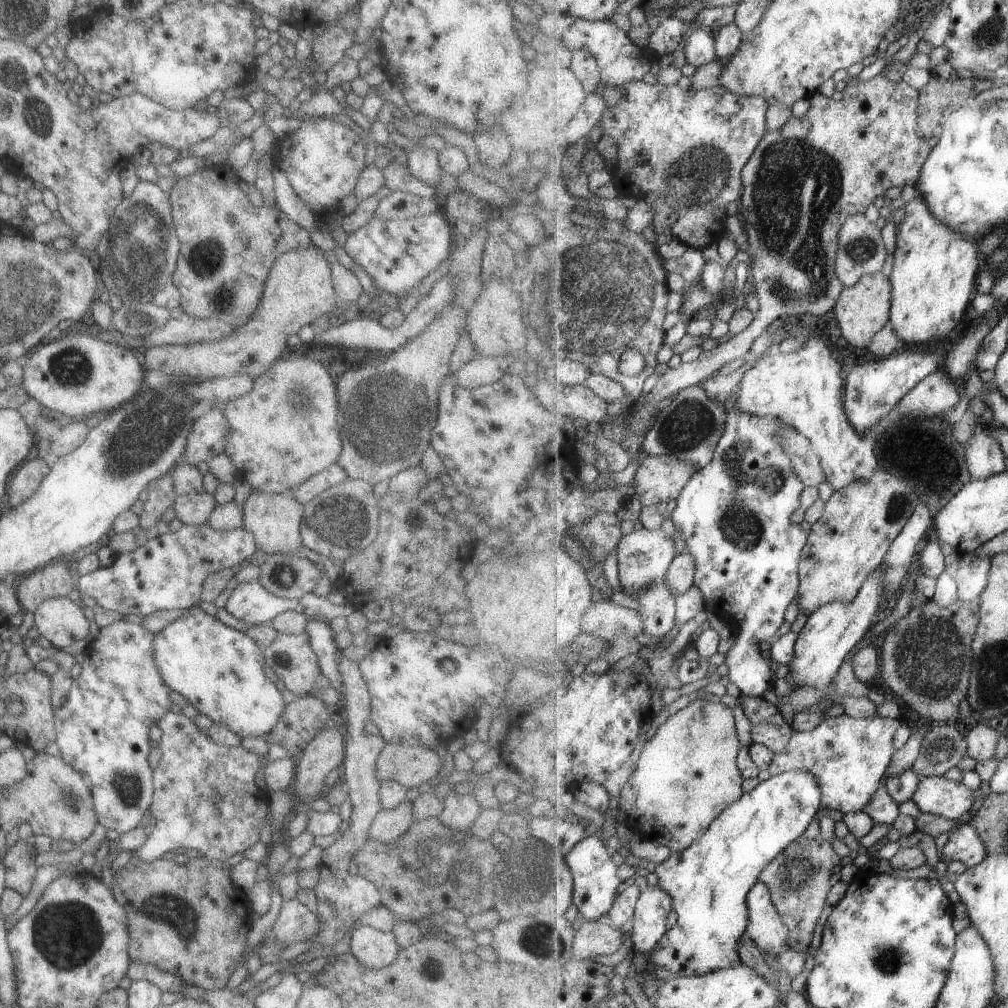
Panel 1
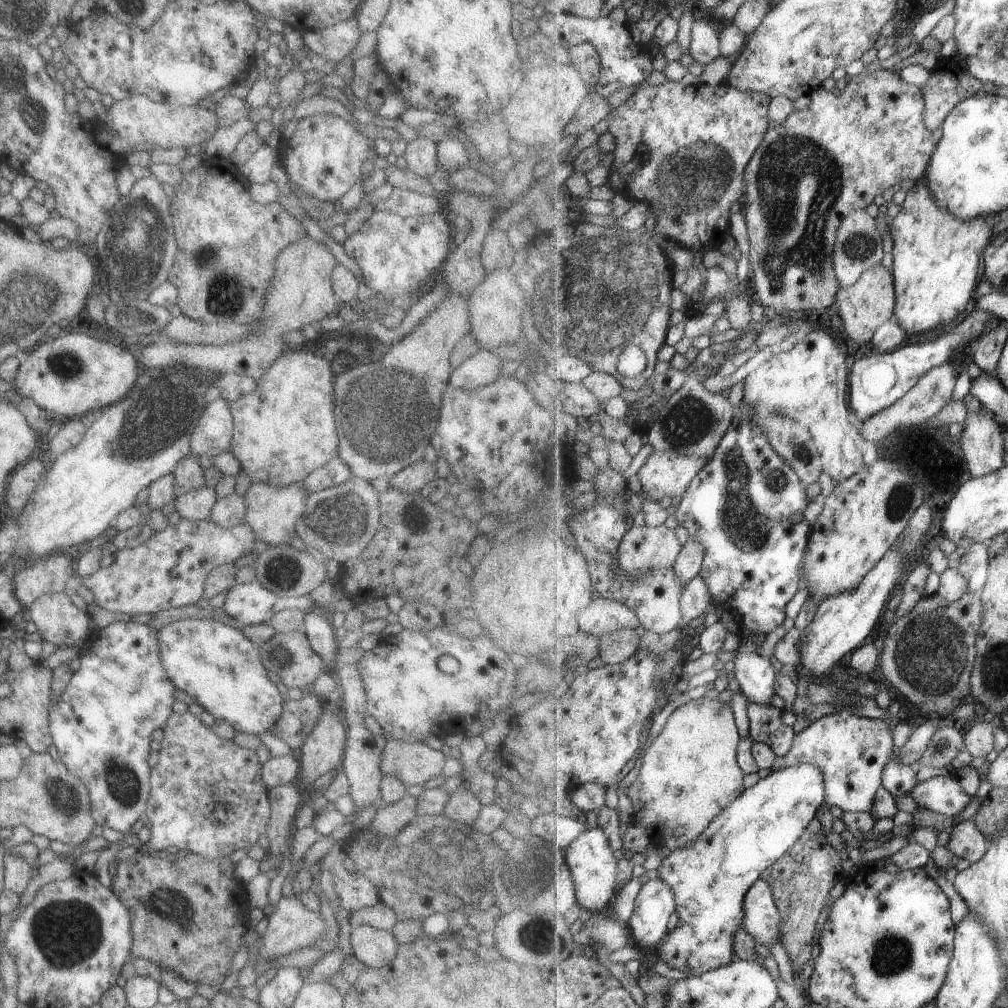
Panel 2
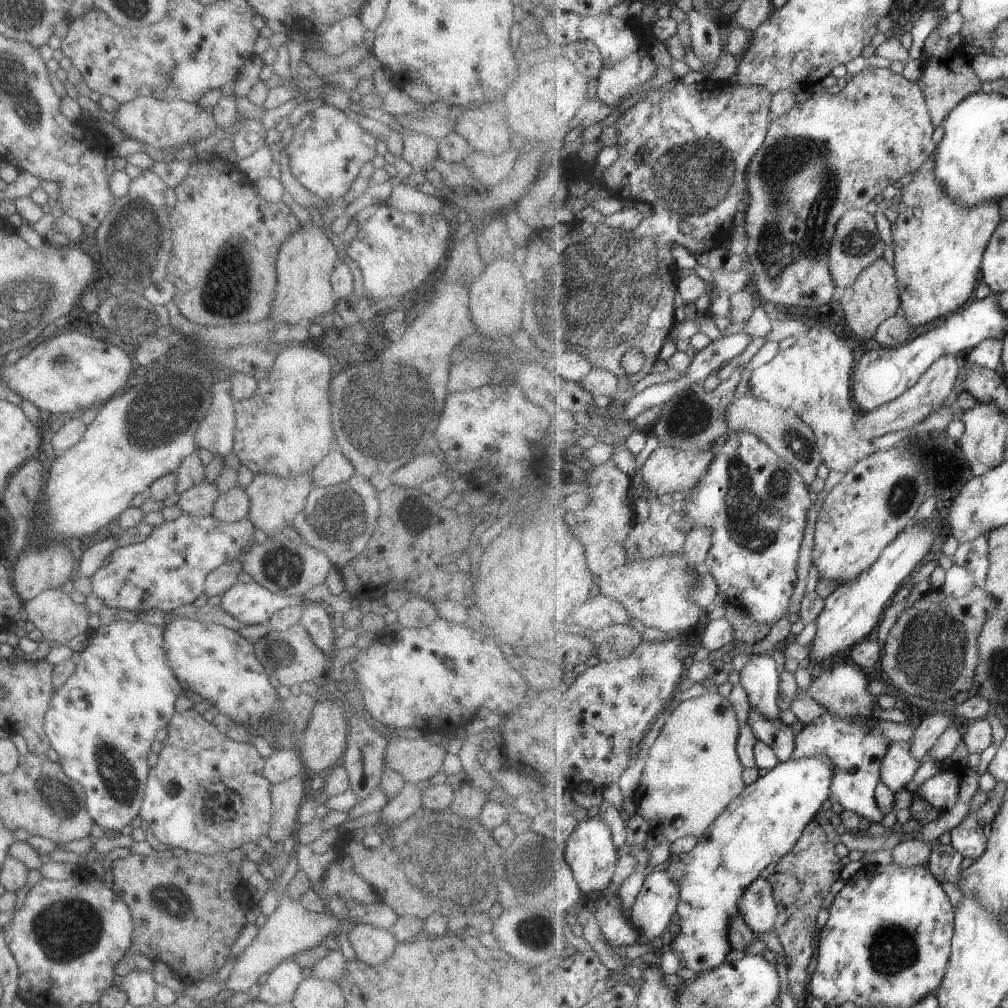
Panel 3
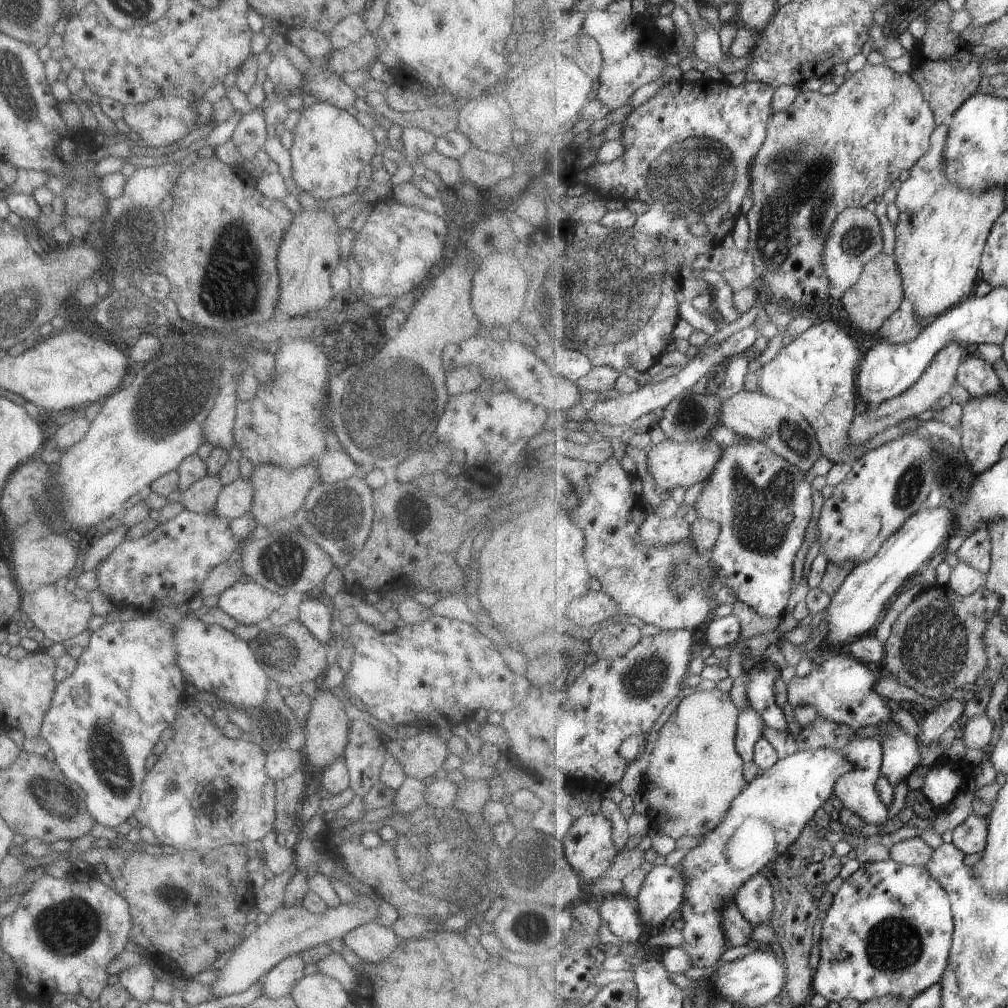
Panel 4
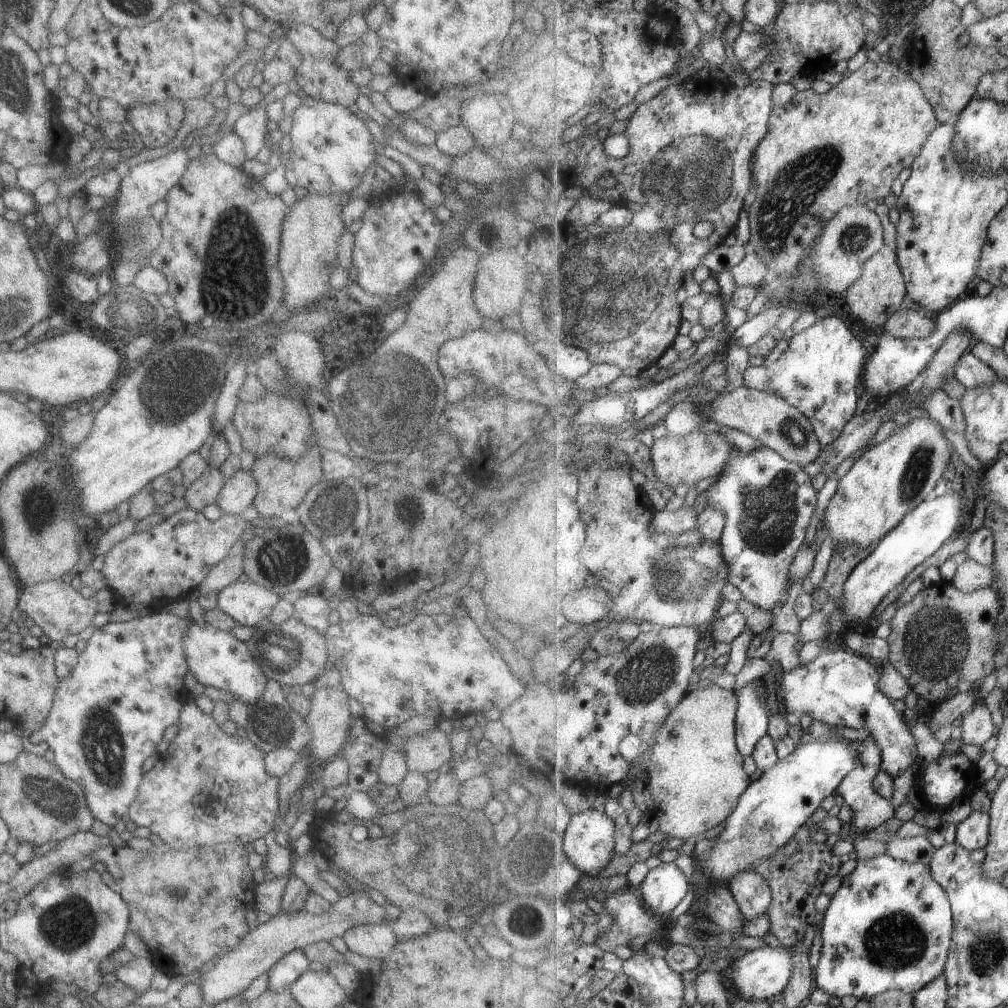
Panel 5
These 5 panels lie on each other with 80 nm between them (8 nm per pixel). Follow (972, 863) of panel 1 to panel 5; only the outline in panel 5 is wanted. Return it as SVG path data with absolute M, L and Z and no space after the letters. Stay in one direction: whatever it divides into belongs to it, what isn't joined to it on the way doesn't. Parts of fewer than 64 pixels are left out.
M973 811L958 825L956 844L971 851L985 849L990 844L990 824L987 812Z

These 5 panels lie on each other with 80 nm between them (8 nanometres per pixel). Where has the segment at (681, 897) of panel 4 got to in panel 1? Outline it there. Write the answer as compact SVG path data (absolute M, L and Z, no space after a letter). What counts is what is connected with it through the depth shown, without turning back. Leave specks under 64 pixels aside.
M659 886L646 887L636 904L633 928L628 935L632 951L649 954L669 930L667 918L674 910L673 897Z

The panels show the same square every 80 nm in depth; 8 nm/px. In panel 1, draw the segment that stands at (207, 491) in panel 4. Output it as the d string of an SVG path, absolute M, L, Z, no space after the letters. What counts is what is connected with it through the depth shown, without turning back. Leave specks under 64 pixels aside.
M201 490L198 493L179 495L171 507L175 518L183 525L205 524L210 510L215 508L215 499L209 493Z

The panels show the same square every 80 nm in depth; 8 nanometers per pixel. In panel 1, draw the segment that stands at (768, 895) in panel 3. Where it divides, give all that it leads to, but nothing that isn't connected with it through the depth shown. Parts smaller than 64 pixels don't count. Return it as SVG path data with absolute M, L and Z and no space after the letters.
M759 881L748 894L750 923L746 935L764 952L778 957L789 948L790 928L784 923L781 913L769 894L769 887Z

